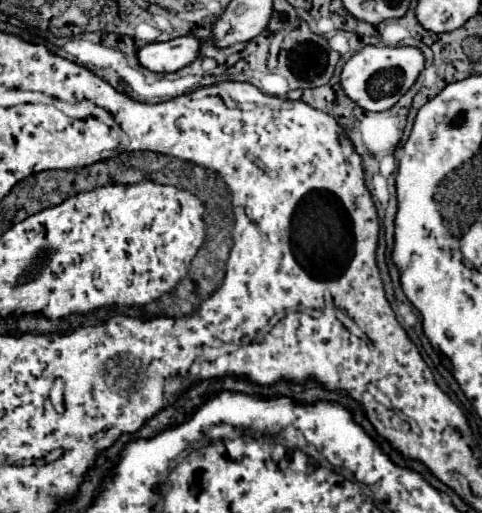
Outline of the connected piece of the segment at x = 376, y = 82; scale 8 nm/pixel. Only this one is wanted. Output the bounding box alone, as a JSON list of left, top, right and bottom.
[340,46,424,112]

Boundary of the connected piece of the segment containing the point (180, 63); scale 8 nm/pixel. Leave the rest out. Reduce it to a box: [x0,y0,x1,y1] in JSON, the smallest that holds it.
[136,36,200,74]

